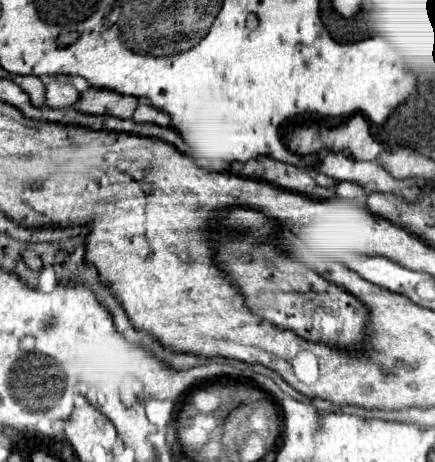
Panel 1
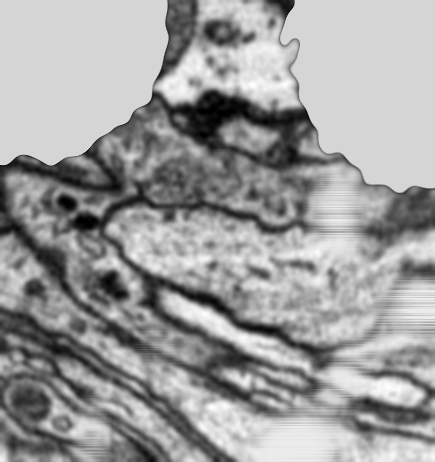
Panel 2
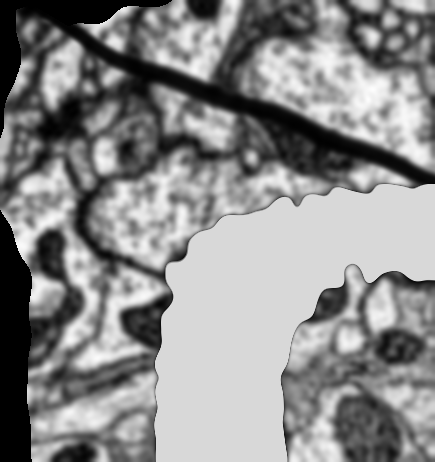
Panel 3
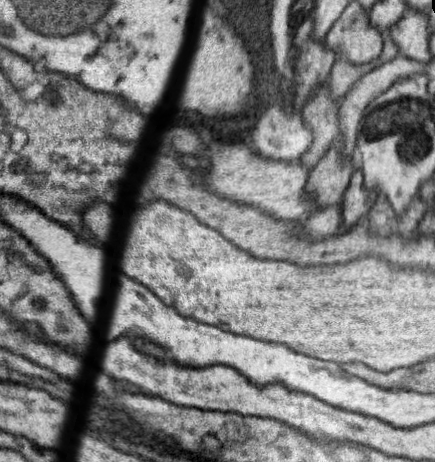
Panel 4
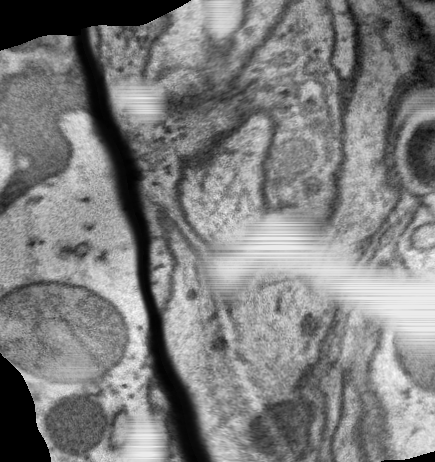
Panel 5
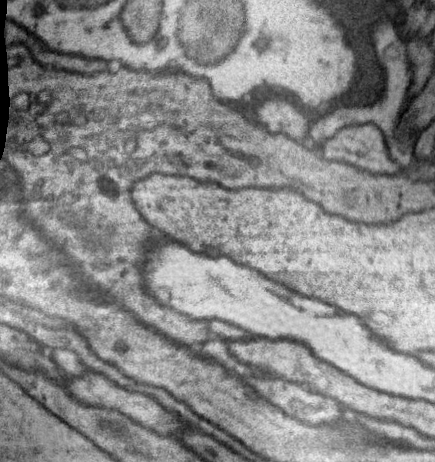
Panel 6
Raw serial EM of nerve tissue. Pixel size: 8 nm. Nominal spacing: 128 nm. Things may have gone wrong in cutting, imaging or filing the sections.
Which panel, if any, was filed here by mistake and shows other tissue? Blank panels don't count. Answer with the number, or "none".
3

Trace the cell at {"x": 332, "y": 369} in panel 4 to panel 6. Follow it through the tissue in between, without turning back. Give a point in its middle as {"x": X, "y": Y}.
{"x": 207, "y": 286}

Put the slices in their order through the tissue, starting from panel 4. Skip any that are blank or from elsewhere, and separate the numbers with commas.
4, 6, 2, 5, 1

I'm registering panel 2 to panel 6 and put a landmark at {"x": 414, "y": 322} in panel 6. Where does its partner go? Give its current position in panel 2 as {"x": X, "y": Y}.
{"x": 360, "y": 318}

